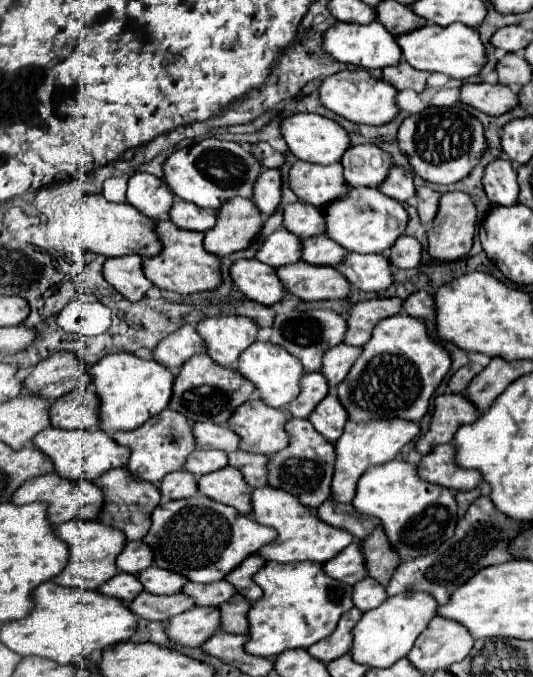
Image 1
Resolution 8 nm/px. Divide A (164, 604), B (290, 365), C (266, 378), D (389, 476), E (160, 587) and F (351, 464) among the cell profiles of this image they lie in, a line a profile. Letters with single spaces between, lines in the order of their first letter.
A
B C
D
E
F

